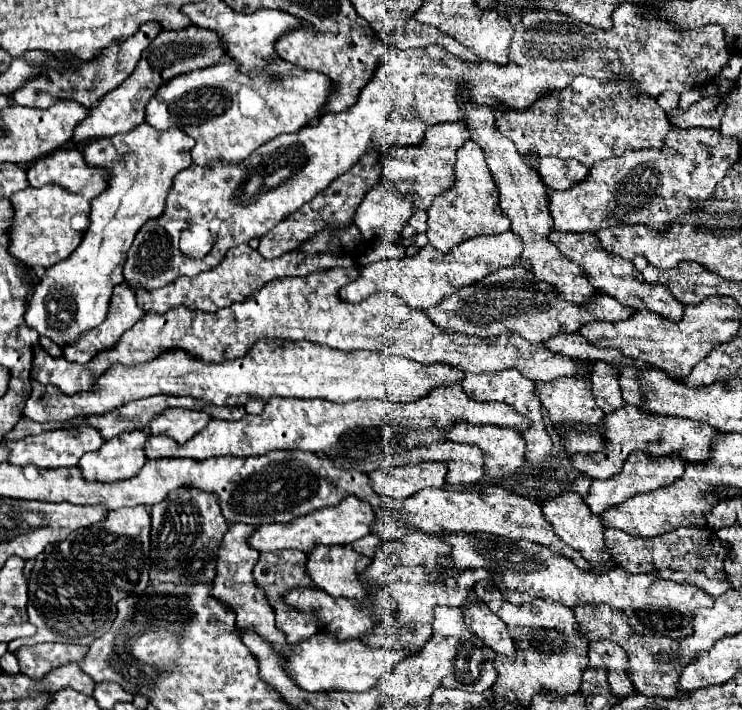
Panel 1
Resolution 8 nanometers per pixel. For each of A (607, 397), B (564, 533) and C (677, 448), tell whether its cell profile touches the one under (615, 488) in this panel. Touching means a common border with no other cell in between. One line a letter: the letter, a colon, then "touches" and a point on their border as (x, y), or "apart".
A: apart
B: touches (589, 509)
C: touches (647, 457)

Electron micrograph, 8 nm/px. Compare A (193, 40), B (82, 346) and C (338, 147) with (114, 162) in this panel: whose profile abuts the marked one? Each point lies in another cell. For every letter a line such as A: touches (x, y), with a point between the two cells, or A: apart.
A: touches (114, 134)
B: touches (101, 322)
C: touches (150, 219)

